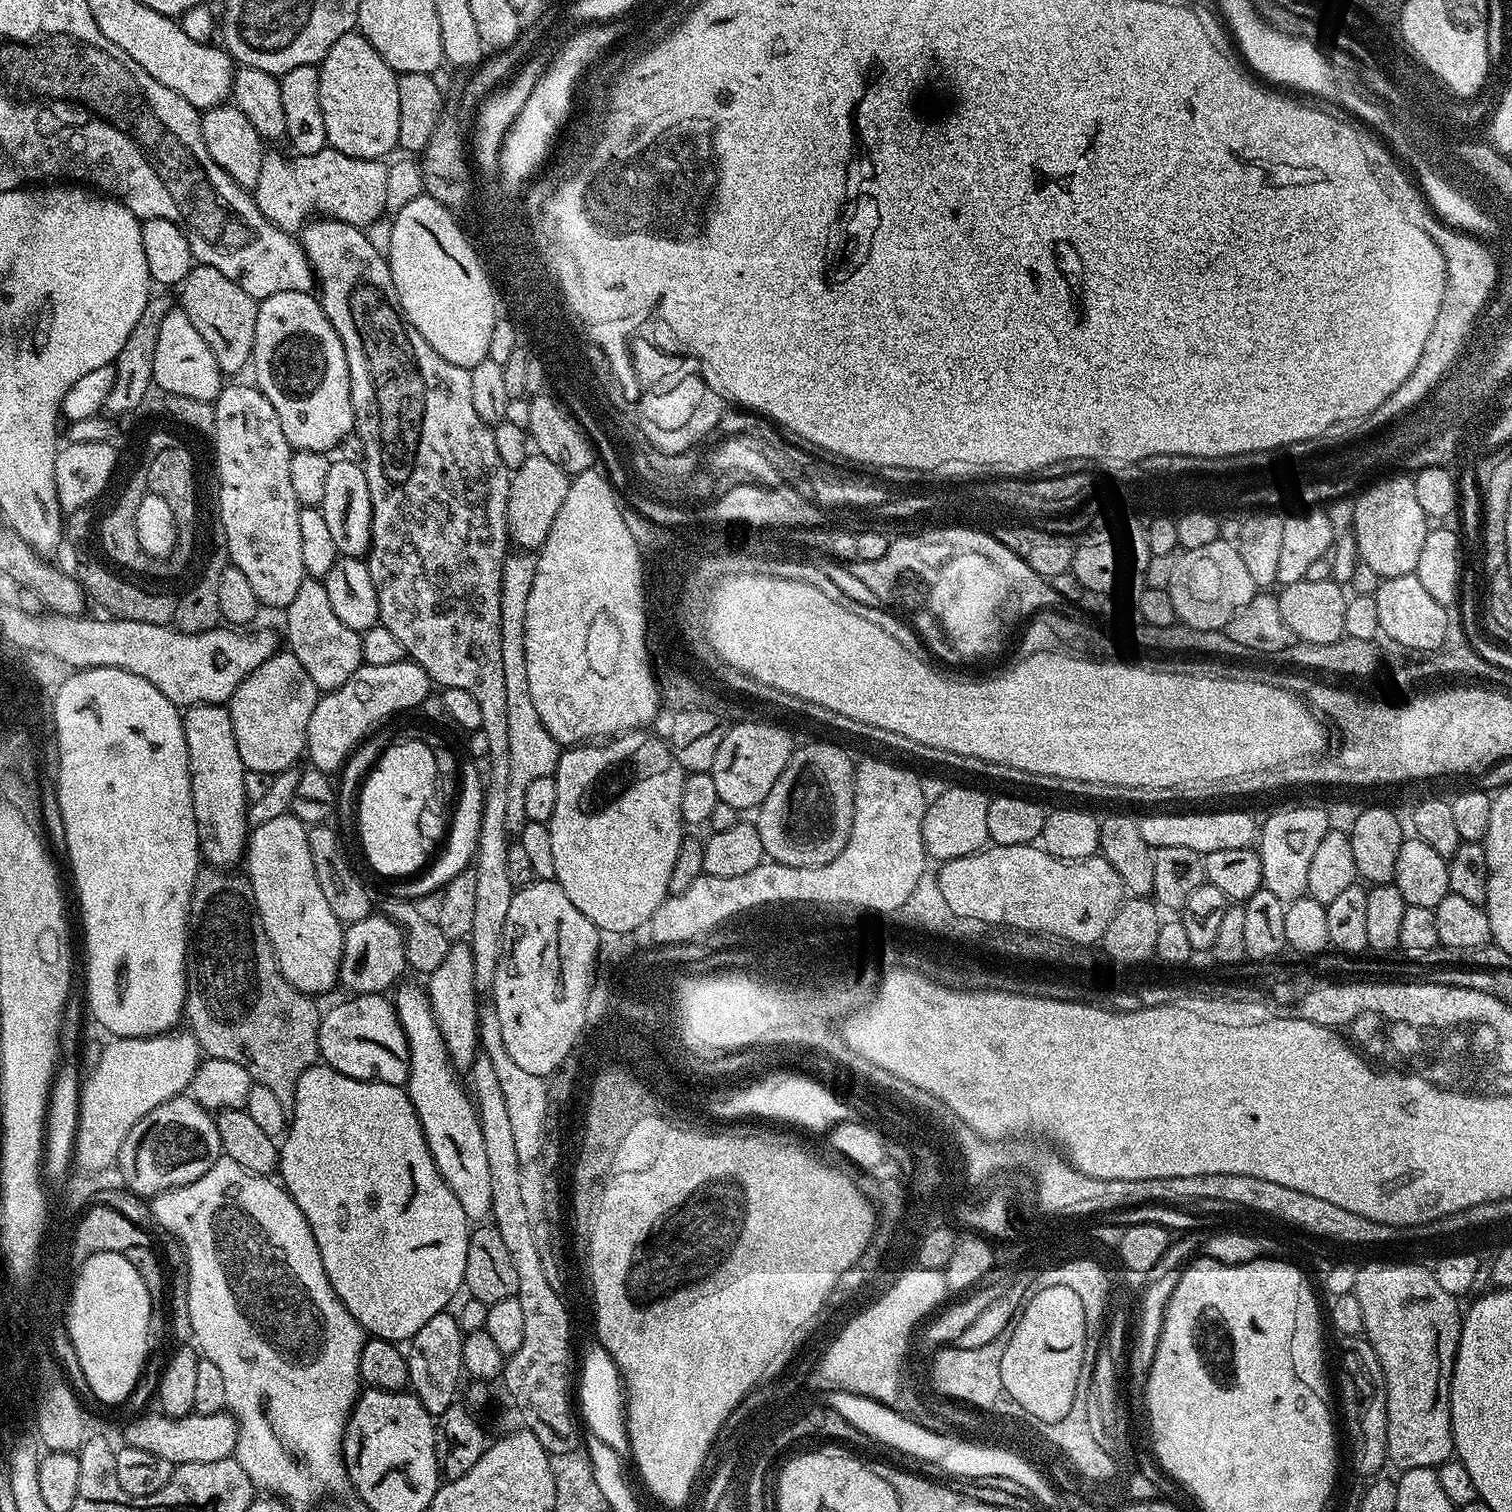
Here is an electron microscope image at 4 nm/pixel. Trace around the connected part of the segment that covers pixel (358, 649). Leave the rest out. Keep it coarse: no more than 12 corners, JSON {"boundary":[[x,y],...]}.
{"boundary":[[304,579],[283,616],[287,651],[321,693],[364,663],[361,633]]}

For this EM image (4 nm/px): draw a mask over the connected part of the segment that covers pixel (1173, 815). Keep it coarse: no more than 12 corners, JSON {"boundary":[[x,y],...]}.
{"boundary":[[1248,812],[1141,815],[1153,850],[1205,854],[1251,849],[1258,820]]}

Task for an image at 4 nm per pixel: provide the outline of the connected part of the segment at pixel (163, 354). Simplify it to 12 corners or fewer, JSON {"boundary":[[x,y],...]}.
{"boundary":[[174,306],[154,350],[155,387],[215,401],[222,373],[202,334]]}

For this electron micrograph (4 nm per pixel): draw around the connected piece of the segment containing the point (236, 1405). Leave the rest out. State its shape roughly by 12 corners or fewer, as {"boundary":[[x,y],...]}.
{"boundary":[[272,1176],[151,1197],[188,1260],[234,1458],[289,1509],[349,1487],[366,1333]]}

